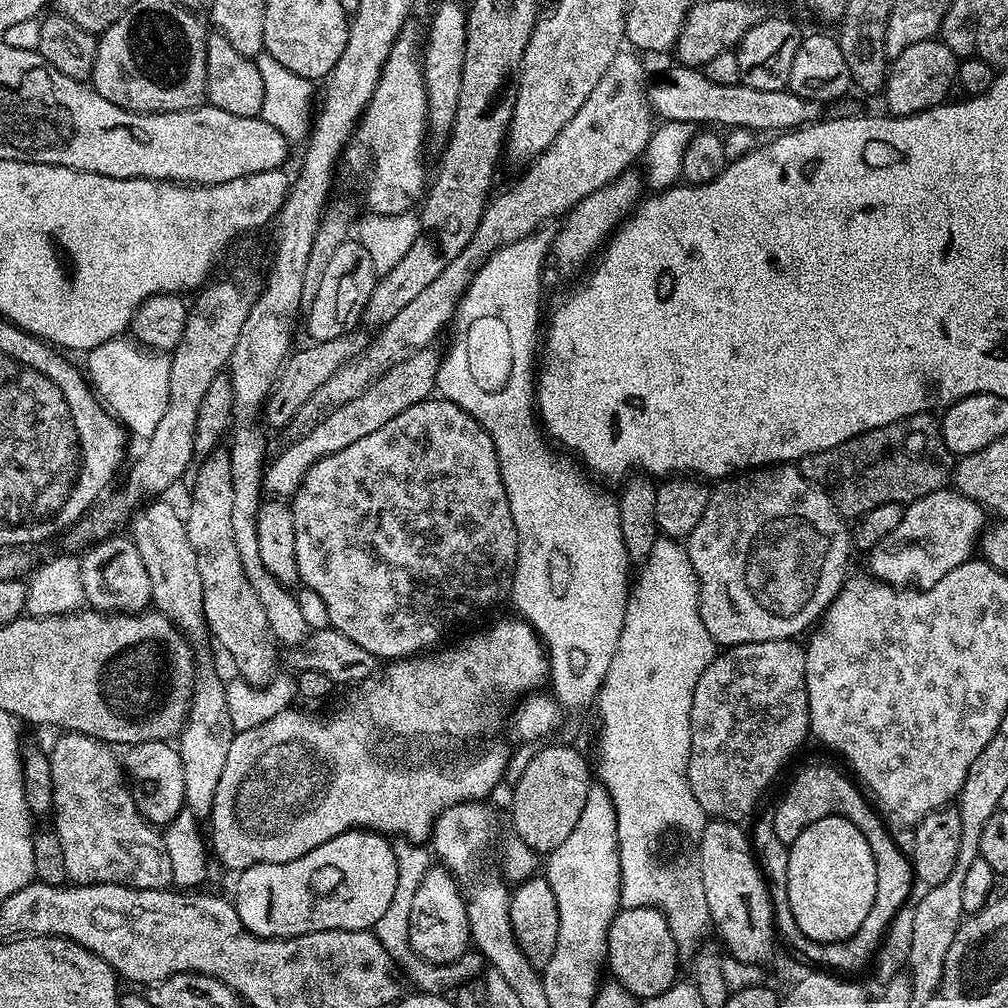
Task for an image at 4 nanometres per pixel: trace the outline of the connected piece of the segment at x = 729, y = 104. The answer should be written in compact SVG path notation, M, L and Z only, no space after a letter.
M676 66L665 80L658 81L653 88L651 85L650 103L653 113L661 121L677 120L693 126L719 126L724 130L745 128L755 134L783 134L805 127L822 116L819 102L802 98L790 90L754 90L742 83L722 86L718 82L710 82L703 70L687 66Z

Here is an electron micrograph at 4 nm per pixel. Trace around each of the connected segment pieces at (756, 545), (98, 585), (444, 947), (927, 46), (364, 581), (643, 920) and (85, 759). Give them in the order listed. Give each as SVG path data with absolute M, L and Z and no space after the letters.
M792 462L744 470L719 481L711 489L698 526L686 537L686 547L700 583L702 622L720 646L790 640L799 632L807 633L840 592L848 555L854 552L845 517Z
M113 534L95 541L80 556L84 599L89 609L115 614L118 612L143 612L152 604L150 574L142 566L142 554L127 535Z
M443 866L429 867L414 894L408 919L408 941L420 957L431 964L452 964L470 948L466 897L455 876Z
M939 38L906 46L906 50L891 61L888 79L884 82L882 97L888 103L887 111L893 116L913 116L945 103L949 99L948 91L956 84L957 67L958 57Z
M429 398L418 402L410 406L410 410L402 410L402 414L390 418L390 422L374 430L374 434L366 434L366 438L358 438L358 442L346 446L346 450L338 450L338 454L330 454L314 462L314 466L310 466L304 475L296 495L291 497L290 507L294 520L294 554L298 562L299 583L322 598L331 627L346 634L350 642L358 642L362 650L381 661L391 662L427 653L427 648L434 647L447 634L451 624L468 620L475 612L494 607L503 596L505 599L511 593L518 558L518 530L510 514L510 502L502 482L496 447L482 425L464 408L449 400Z
M621 908L617 912L614 922L608 931L608 955L606 957L607 971L612 971L611 979L623 986L630 995L639 998L641 1001L654 998L662 994L667 988L677 983L676 964L676 943L672 927L659 908Z
M65 731L57 736L60 737L56 745L50 748L54 778L52 812L56 816L54 830L62 842L69 881L72 884L121 884L142 890L168 888L172 884L172 876L170 855L164 845L163 835L138 810L125 769L112 753L115 751L104 741L84 736L81 732Z

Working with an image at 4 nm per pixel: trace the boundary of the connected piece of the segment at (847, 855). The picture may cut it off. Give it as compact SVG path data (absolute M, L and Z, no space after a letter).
M844 817L821 818L806 826L788 849L790 910L806 938L822 943L848 940L866 922L876 885L870 845L862 831Z

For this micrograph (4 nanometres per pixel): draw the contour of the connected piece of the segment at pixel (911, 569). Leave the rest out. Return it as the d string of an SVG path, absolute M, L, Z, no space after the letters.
M945 486L907 505L902 522L878 546L867 553L868 568L875 579L894 588L923 590L933 588L950 570L973 559L986 527L985 509L960 492Z

